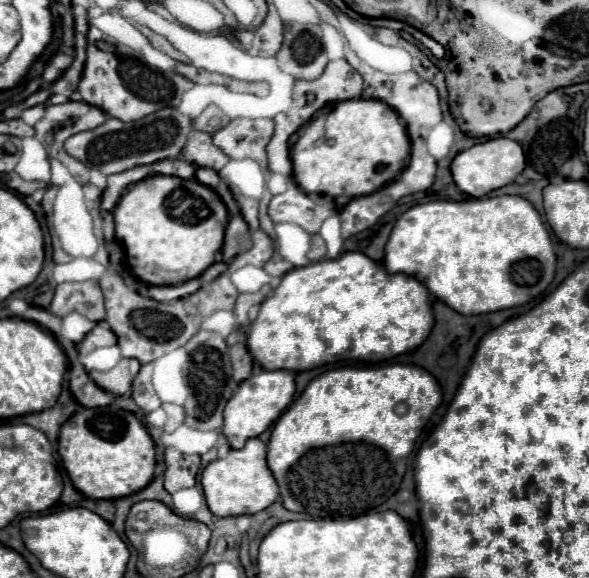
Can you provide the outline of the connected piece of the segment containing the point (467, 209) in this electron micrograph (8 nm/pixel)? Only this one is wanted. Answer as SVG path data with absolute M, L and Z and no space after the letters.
M516 195L414 205L396 221L384 255L388 273L416 277L432 295L462 315L528 303L552 283L554 263L556 255L538 211Z

